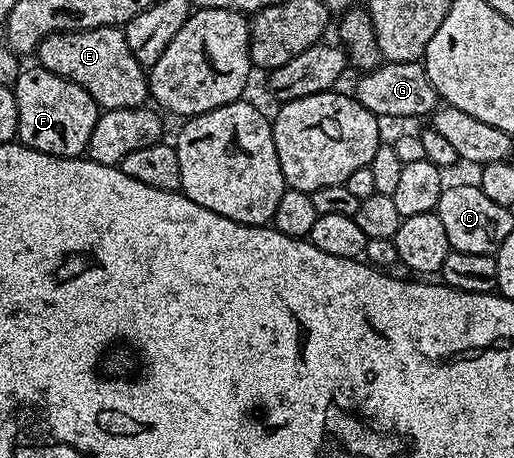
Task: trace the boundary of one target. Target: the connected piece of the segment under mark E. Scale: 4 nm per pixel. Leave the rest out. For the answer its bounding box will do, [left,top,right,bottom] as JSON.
[36,26,150,110]

